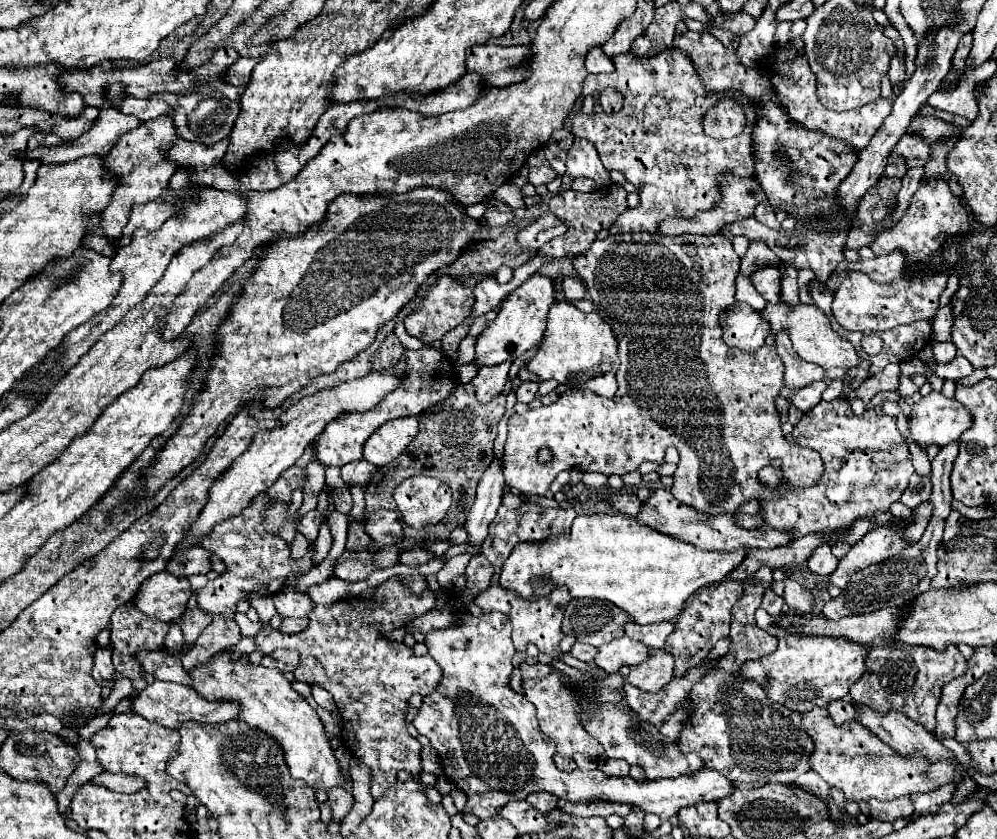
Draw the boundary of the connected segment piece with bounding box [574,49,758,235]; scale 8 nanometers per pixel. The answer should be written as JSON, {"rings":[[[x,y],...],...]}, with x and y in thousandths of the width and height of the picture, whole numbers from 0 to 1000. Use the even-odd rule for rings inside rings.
{"rings":[[[672,58],[656,68],[638,70],[632,63],[616,68],[618,85],[614,89],[592,89],[596,94],[596,118],[606,104],[616,104],[626,113],[626,128],[620,135],[606,135],[602,128],[596,137],[580,135],[576,139],[576,161],[590,166],[610,204],[626,206],[640,225],[642,244],[626,251],[612,278],[660,278],[662,266],[668,259],[696,259],[698,251],[712,249],[720,237],[720,211],[736,206],[740,211],[754,211],[756,206],[756,173],[754,154],[760,142],[760,123],[742,113],[742,123],[748,130],[748,151],[744,168],[738,166],[714,166],[704,156],[706,135],[719,123],[714,111],[702,99],[702,92],[694,73]]]}

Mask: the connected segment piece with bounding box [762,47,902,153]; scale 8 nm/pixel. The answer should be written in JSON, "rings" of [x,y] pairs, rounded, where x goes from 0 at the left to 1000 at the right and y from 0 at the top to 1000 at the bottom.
{"rings":[[[776,56],[764,70],[764,82],[772,92],[772,99],[776,104],[776,116],[788,130],[790,139],[796,147],[800,147],[800,149],[804,149],[804,151],[808,151],[812,156],[824,156],[824,159],[828,159],[832,163],[845,166],[851,175],[857,178],[857,182],[863,182],[873,170],[873,166],[877,163],[877,159],[883,154],[885,144],[893,137],[895,125],[897,125],[897,118],[905,108],[905,101],[901,99],[901,101],[895,101],[895,116],[893,118],[881,116],[877,123],[871,123],[871,125],[867,125],[863,130],[849,132],[849,135],[839,135],[839,132],[828,130],[820,120],[820,113],[818,113],[818,94],[816,94],[816,87],[812,85],[812,77],[808,75],[808,68],[806,66],[800,66],[798,70],[792,70],[792,73],[780,73],[778,70],[778,56]]]}

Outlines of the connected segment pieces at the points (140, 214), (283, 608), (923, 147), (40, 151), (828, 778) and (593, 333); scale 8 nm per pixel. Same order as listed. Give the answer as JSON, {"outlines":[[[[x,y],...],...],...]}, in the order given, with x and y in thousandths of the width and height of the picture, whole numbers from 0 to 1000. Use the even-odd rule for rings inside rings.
{"outlines":[[[[160,237],[150,240],[146,244],[132,247],[124,280],[132,278],[138,271],[142,271],[146,275],[158,275],[158,271],[162,271],[162,266],[166,261],[171,261],[171,256],[175,256],[175,247],[169,242],[162,242]]],[[[287,697],[279,709],[273,709],[277,728],[281,735],[307,735],[313,726],[313,716],[307,709],[295,704],[295,700]]],[[[907,161],[899,175],[901,175],[901,182],[907,185],[911,199],[929,197],[933,192],[933,175],[927,170],[927,166],[919,161]]],[[[102,128],[102,130],[100,130],[100,137],[96,139],[94,151],[92,151],[86,161],[82,161],[82,163],[74,166],[74,168],[68,168],[68,170],[54,173],[54,175],[38,175],[38,178],[34,178],[34,180],[26,178],[26,180],[22,180],[20,187],[22,187],[24,192],[36,190],[36,192],[40,192],[42,197],[62,197],[62,194],[76,192],[76,190],[88,187],[88,185],[104,187],[104,185],[114,175],[114,170],[118,168],[120,161],[124,161],[126,156],[132,156],[132,154],[136,154],[136,151],[140,151],[140,149],[142,149],[142,144],[140,144],[136,137],[124,137],[124,135],[120,135],[118,130],[114,130],[114,128]]],[[[816,843],[812,850],[808,850],[804,855],[804,864],[808,869],[808,874],[816,881],[816,897],[812,900],[812,909],[814,917],[832,936],[839,936],[847,943],[849,952],[853,955],[873,955],[873,952],[883,952],[883,955],[895,955],[899,950],[905,948],[915,948],[915,945],[931,945],[937,943],[945,936],[949,936],[953,928],[957,928],[957,924],[969,924],[971,914],[967,914],[965,909],[957,907],[957,909],[933,909],[929,905],[929,900],[913,900],[913,905],[909,905],[907,900],[901,900],[901,895],[897,895],[895,890],[891,890],[889,886],[885,886],[875,871],[871,871],[869,867],[865,867],[861,859],[849,859],[845,864],[839,864],[832,852],[828,850],[828,845],[824,843]]],[[[560,359],[560,361],[554,364],[554,368],[550,373],[550,390],[548,390],[546,404],[542,409],[540,421],[530,430],[530,442],[538,445],[544,454],[558,452],[560,456],[566,456],[566,459],[570,459],[574,464],[592,464],[592,466],[596,466],[600,471],[614,473],[620,466],[620,456],[618,456],[620,435],[622,435],[620,404],[618,404],[616,395],[612,392],[612,387],[598,371],[584,373],[574,361]]]]}

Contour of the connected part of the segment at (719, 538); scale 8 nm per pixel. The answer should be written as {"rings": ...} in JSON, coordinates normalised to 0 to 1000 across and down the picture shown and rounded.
{"rings":[[[658,583],[656,590],[650,597],[646,597],[644,609],[638,619],[662,635],[674,638],[688,647],[696,647],[698,652],[710,657],[736,657],[740,652],[774,654],[774,652],[784,652],[796,642],[796,638],[792,638],[790,633],[780,633],[770,623],[766,623],[762,631],[744,631],[736,623],[734,614],[708,614],[704,609],[696,609],[696,604],[680,600],[680,595],[676,595],[676,590],[670,583]]]}

